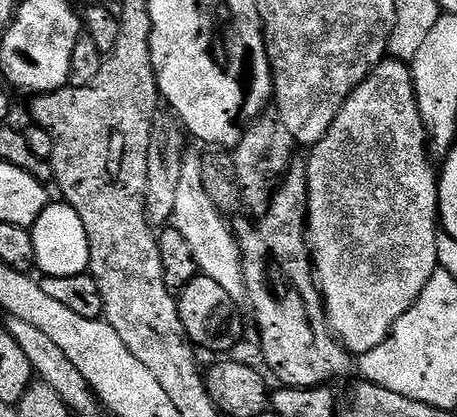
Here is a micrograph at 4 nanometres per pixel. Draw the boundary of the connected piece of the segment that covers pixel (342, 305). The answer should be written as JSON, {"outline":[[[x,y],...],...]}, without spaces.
{"outline":[[[386,58],[374,68],[365,81],[347,98],[343,110],[331,122],[331,130],[320,142],[312,145],[310,156],[307,156],[305,177],[309,191],[309,215],[307,217],[307,239],[313,262],[315,283],[321,290],[321,299],[325,301],[325,317],[329,319],[329,327],[333,335],[341,341],[341,347],[350,354],[360,354],[375,350],[391,335],[395,322],[415,306],[419,294],[431,282],[431,274],[439,270],[437,262],[437,238],[439,235],[439,213],[437,210],[437,181],[439,179],[435,168],[429,165],[430,153],[427,151],[427,133],[423,126],[423,118],[419,114],[417,99],[413,93],[413,73],[408,63]]]}

